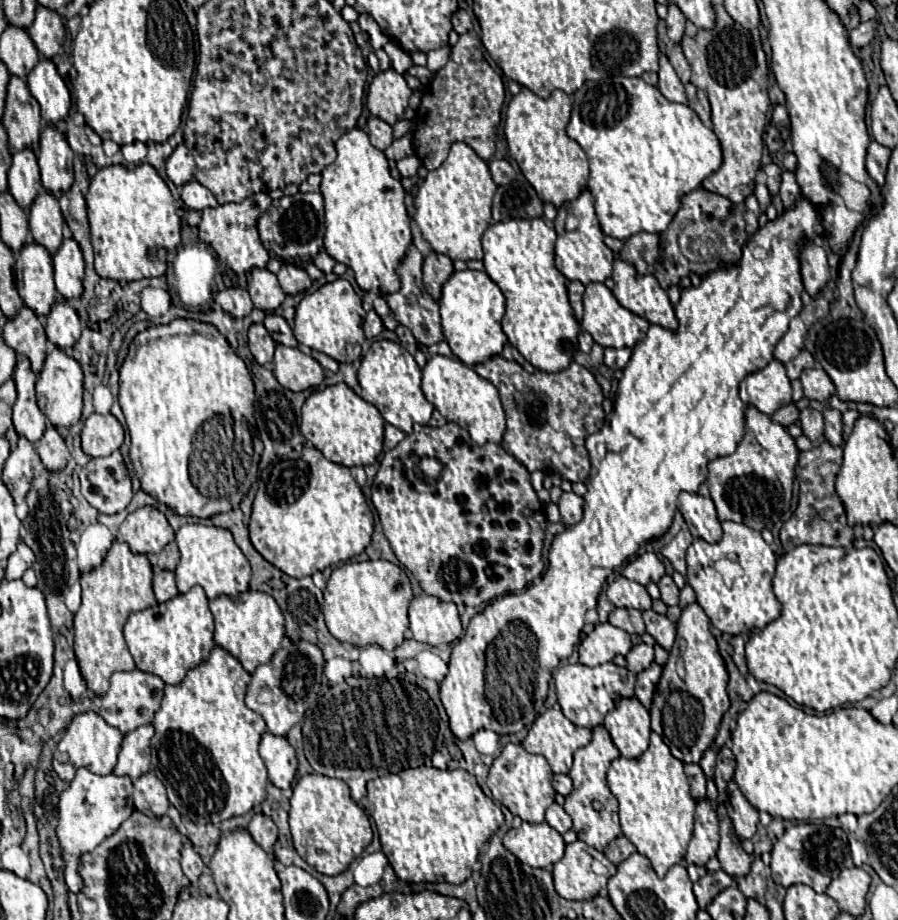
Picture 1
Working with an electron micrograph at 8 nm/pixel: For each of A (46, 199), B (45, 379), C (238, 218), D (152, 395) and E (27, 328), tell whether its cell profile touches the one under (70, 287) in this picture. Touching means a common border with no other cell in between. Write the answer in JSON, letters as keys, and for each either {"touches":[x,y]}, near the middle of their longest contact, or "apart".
{"A":{"touches":[59,246]},"B":"apart","C":"apart","D":"apart","E":"apart"}

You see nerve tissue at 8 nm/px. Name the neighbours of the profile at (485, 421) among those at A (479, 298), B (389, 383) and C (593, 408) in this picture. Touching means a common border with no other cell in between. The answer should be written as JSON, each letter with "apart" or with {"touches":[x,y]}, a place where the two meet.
{"A":{"touches":[463,362]},"B":{"touches":[423,392]},"C":{"touches":[499,399]}}

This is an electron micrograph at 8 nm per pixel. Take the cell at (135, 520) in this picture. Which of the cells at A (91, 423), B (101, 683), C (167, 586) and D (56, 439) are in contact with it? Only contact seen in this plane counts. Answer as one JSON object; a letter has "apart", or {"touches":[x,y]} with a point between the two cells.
{"A":"apart","B":{"touches":[131,550]},"C":"apart","D":"apart"}

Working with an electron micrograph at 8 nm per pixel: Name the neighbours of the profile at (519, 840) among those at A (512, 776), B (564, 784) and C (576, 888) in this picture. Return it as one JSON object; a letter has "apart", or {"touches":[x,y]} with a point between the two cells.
{"A":{"touches":[531,823]},"B":"apart","C":{"touches":[560,859]}}

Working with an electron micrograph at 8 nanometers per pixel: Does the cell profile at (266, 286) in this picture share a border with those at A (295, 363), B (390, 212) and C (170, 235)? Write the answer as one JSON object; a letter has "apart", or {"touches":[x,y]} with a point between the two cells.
{"A":"apart","B":"apart","C":"apart"}

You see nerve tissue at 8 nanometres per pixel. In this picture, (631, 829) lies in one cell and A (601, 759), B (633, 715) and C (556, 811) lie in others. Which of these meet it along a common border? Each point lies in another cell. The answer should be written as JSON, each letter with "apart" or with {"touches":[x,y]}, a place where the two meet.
{"A":{"touches":[614,795]},"B":{"touches":[642,753]},"C":"apart"}

